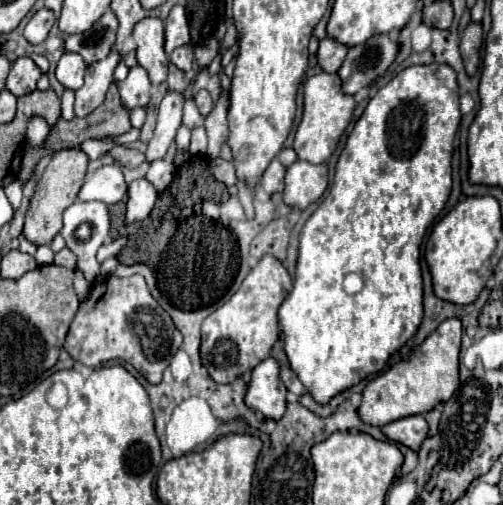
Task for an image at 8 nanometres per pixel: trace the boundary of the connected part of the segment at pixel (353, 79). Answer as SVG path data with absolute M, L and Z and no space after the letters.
M378 34L368 38L364 44L352 46L348 56L338 70L342 78L342 92L356 94L364 86L370 86L398 54L398 42L388 34Z

